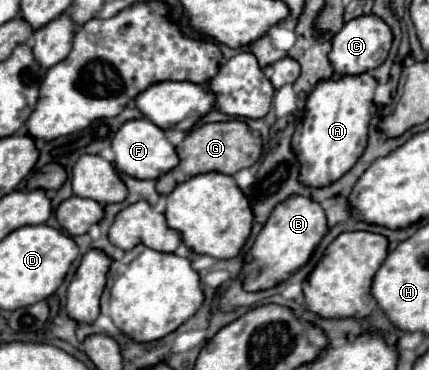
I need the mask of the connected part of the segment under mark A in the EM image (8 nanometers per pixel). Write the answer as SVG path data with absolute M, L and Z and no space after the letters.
M369 74L333 76L319 82L307 98L307 112L293 134L293 152L301 164L299 180L309 186L329 186L359 160L367 146L369 122L377 112L373 94L377 80Z

